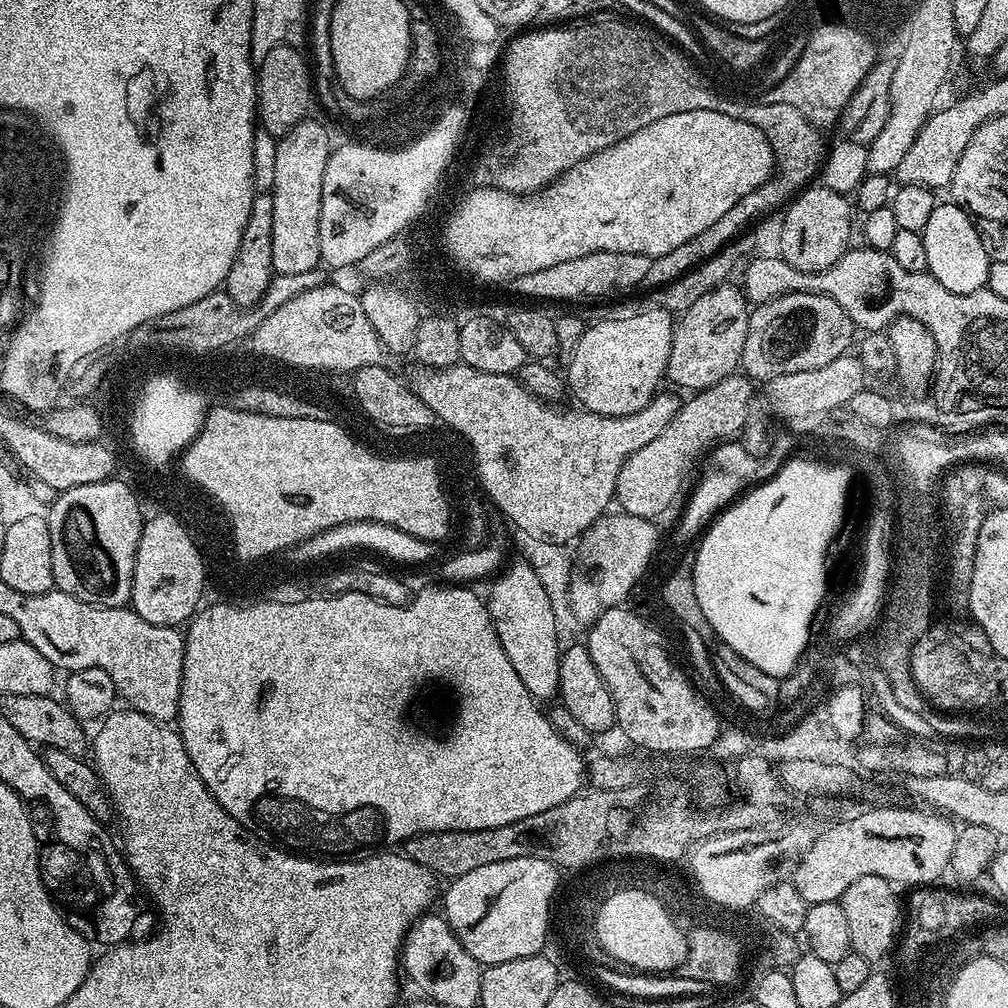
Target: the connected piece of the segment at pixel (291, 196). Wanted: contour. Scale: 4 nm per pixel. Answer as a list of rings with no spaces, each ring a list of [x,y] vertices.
[[[312,119],[300,120],[276,141],[275,175],[270,195],[273,200],[273,266],[281,276],[306,274],[321,263],[318,222],[322,214],[326,162],[332,148],[327,141],[327,127]]]

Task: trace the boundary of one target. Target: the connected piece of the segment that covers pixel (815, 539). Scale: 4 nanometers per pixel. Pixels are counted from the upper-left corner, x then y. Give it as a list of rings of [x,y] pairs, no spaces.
[[[791,459],[771,480],[745,491],[708,525],[698,540],[700,549],[697,547],[694,552],[694,587],[701,614],[724,648],[736,644],[736,649],[744,652],[744,658],[770,672],[783,674],[791,668],[805,642],[807,615],[814,612],[816,600],[820,600],[824,546],[840,524],[844,487],[844,469],[803,465]]]

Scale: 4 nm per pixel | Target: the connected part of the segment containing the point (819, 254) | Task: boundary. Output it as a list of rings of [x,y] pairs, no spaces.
[[[823,186],[815,187],[803,189],[783,209],[784,221],[780,224],[778,254],[786,262],[790,262],[790,266],[803,272],[821,272],[834,266],[834,262],[838,262],[838,258],[842,258],[842,254],[846,254],[853,243],[854,208],[849,197],[845,193],[835,192]]]

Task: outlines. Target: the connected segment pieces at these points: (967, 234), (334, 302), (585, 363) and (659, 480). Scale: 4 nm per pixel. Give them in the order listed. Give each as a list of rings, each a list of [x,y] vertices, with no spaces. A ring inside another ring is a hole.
[[[955,202],[947,203],[937,203],[930,214],[930,222],[926,222],[922,233],[926,242],[927,272],[938,278],[938,282],[942,282],[946,290],[954,294],[970,294],[987,285],[990,257],[975,220],[961,205]]]
[[[331,282],[307,288],[302,294],[290,298],[290,302],[284,302],[278,310],[265,316],[252,334],[255,349],[281,360],[290,360],[295,370],[310,368],[316,374],[355,374],[360,368],[384,364],[386,360],[384,343],[378,338],[374,326],[370,326],[370,318],[366,318],[366,310],[362,310],[359,295]]]
[[[645,307],[645,312],[636,312],[633,316],[624,316],[621,320],[604,320],[601,324],[585,327],[582,338],[570,354],[572,360],[566,372],[566,384],[576,395],[581,409],[603,416],[625,416],[638,414],[642,406],[651,402],[661,387],[660,379],[665,379],[668,370],[668,359],[672,349],[673,313],[662,308]]]
[[[743,374],[722,378],[709,388],[689,395],[680,405],[675,418],[642,450],[630,454],[618,474],[615,503],[620,503],[621,513],[655,521],[676,500],[688,471],[696,464],[700,455],[721,442],[731,441],[744,432],[752,412],[753,381]]]

